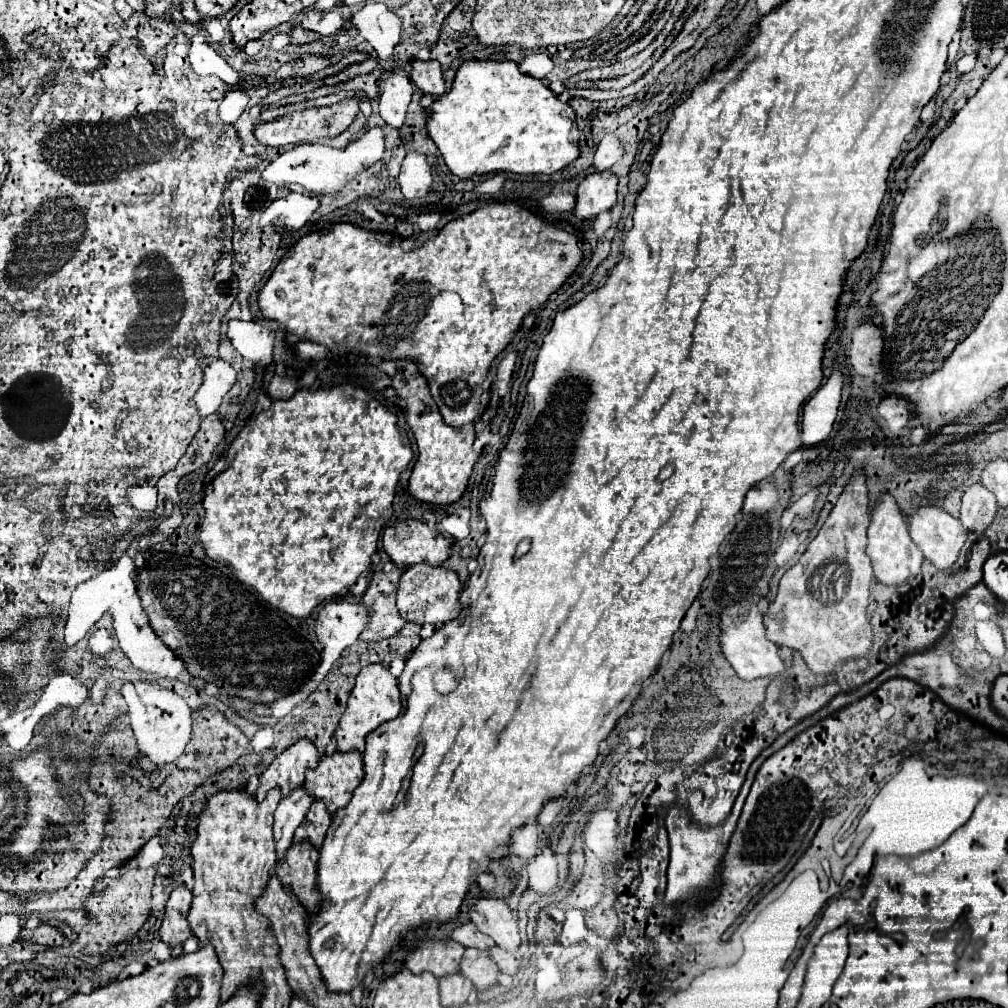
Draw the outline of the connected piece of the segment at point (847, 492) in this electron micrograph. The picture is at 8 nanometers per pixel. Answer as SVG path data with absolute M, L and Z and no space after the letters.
M855 472L853 480L843 490L839 502L831 510L819 534L807 546L801 560L783 574L777 596L765 614L767 638L773 640L777 646L787 646L791 650L801 652L807 668L819 676L833 676L833 672L847 660L869 656L869 648L873 646L873 626L867 618L867 604L869 604L867 586L869 580L873 578L871 560L865 554L867 528L869 528L867 504L869 500L867 500L865 476L863 472Z

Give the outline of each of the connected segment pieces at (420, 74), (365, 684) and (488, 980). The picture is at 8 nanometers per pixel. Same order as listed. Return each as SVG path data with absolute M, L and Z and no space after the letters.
M415 60L413 70L411 70L411 80L417 84L417 88L423 94L441 96L445 92L445 80L443 80L443 72L441 72L441 64L437 64L435 60L429 60L429 62Z
M369 664L365 666L355 682L355 688L351 690L347 710L335 730L337 738L337 750L339 752L349 752L349 750L365 750L365 736L373 732L377 726L397 718L401 712L401 694L399 694L399 684L397 678L391 674L387 666L381 664Z
M467 948L461 960L461 974L473 982L477 992L485 992L497 984L499 968L487 952Z

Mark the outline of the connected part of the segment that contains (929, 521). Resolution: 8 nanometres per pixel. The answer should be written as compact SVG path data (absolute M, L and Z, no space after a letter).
M935 506L919 508L909 518L909 534L923 556L939 570L955 564L967 540L967 530L961 522Z

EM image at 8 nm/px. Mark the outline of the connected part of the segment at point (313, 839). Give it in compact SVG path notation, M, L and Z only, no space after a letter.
M315 800L305 816L305 822L295 832L295 842L309 840L313 846L319 848L323 844L329 824L331 824L331 814L325 812L325 804L321 804L321 800Z

